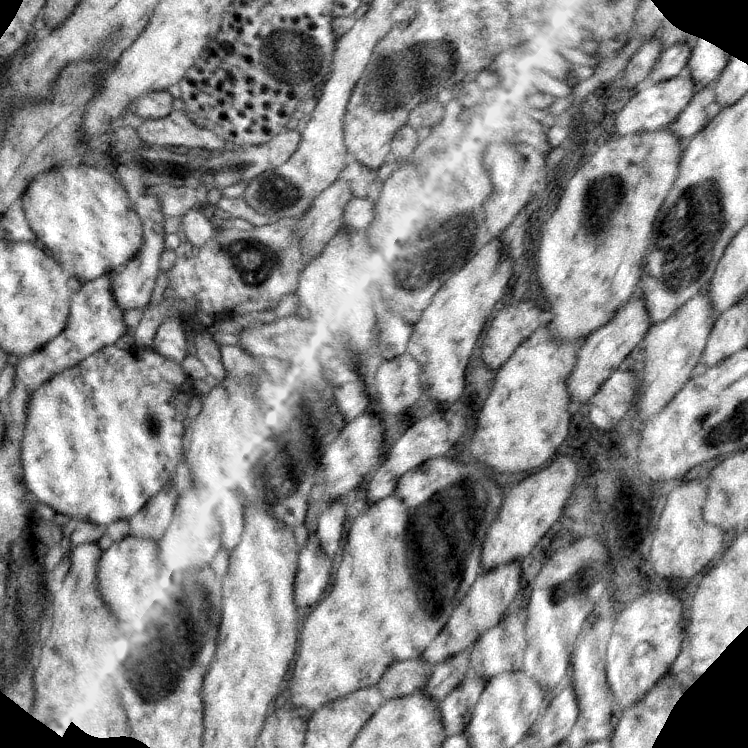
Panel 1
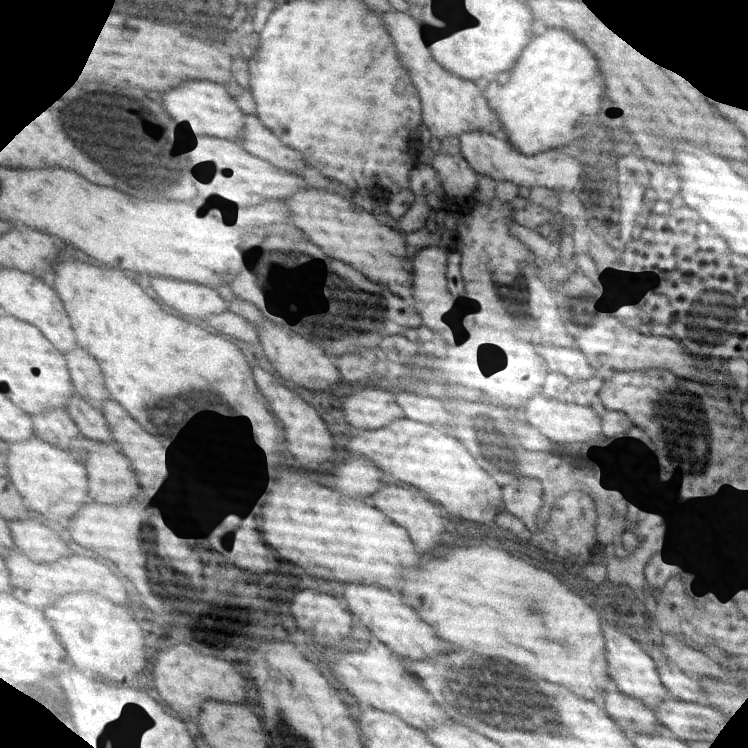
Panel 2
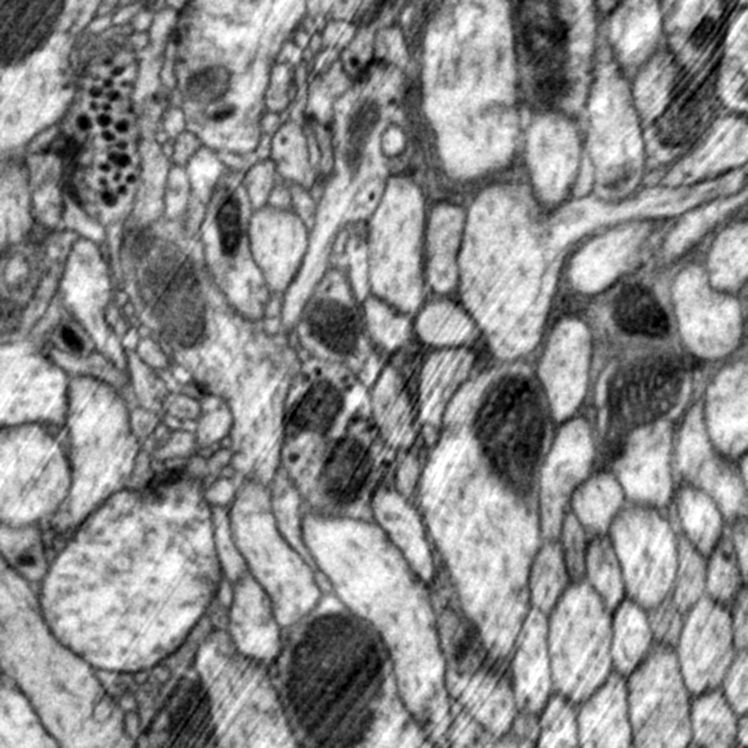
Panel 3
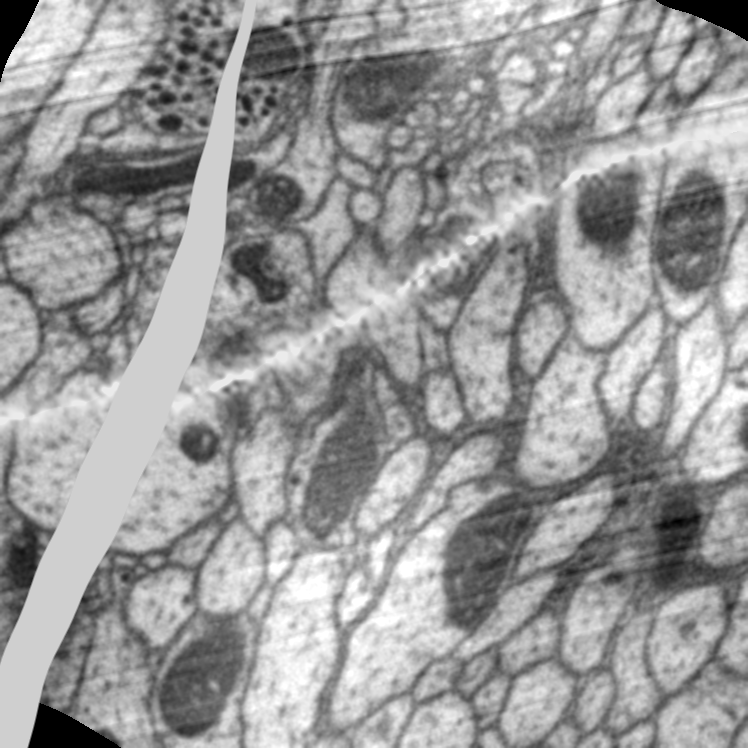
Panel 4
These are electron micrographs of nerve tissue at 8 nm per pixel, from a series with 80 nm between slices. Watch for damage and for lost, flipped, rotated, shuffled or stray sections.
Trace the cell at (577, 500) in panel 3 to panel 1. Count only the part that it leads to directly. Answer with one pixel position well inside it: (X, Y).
(504, 647)

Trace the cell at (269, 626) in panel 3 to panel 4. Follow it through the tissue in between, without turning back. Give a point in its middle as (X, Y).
(159, 604)

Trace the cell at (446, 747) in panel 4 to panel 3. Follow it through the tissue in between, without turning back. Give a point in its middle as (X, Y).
(579, 642)

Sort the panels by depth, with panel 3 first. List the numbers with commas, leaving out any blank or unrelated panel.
3, 2, 1, 4

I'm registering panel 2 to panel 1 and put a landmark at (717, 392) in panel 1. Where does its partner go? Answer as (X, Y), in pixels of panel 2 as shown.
(321, 715)

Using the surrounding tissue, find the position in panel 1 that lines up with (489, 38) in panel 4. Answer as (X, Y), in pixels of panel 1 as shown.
(503, 38)

